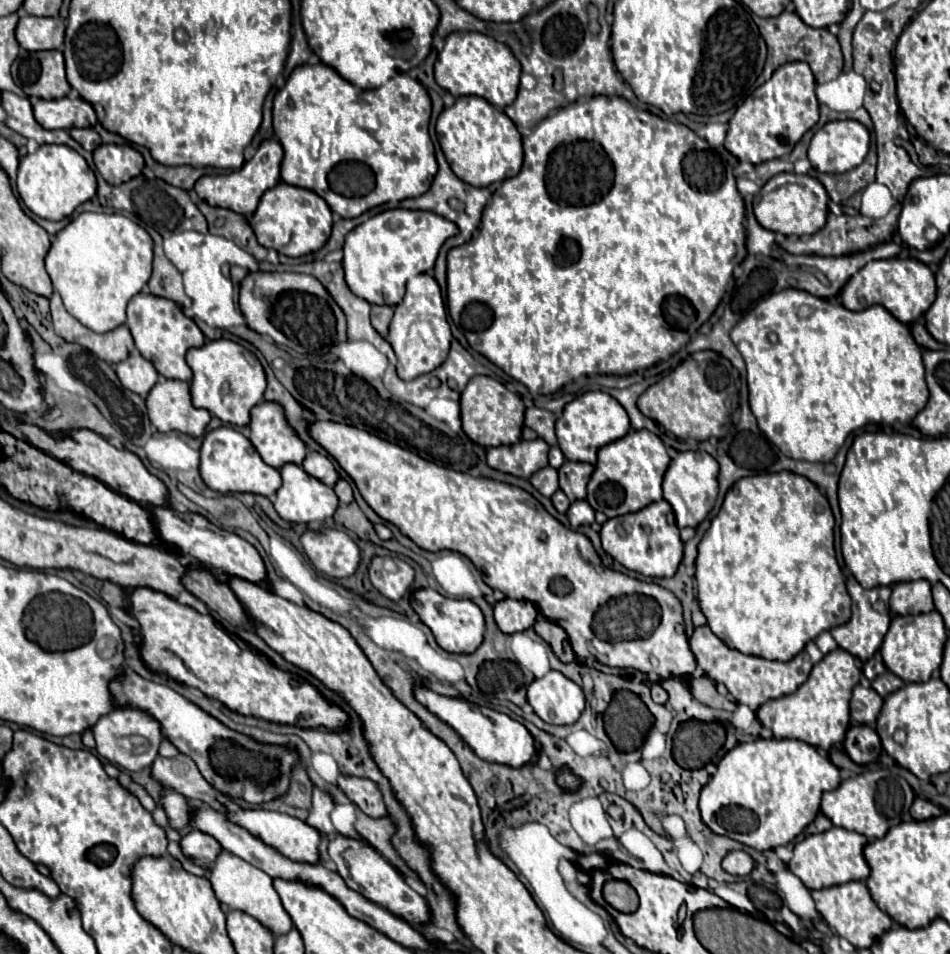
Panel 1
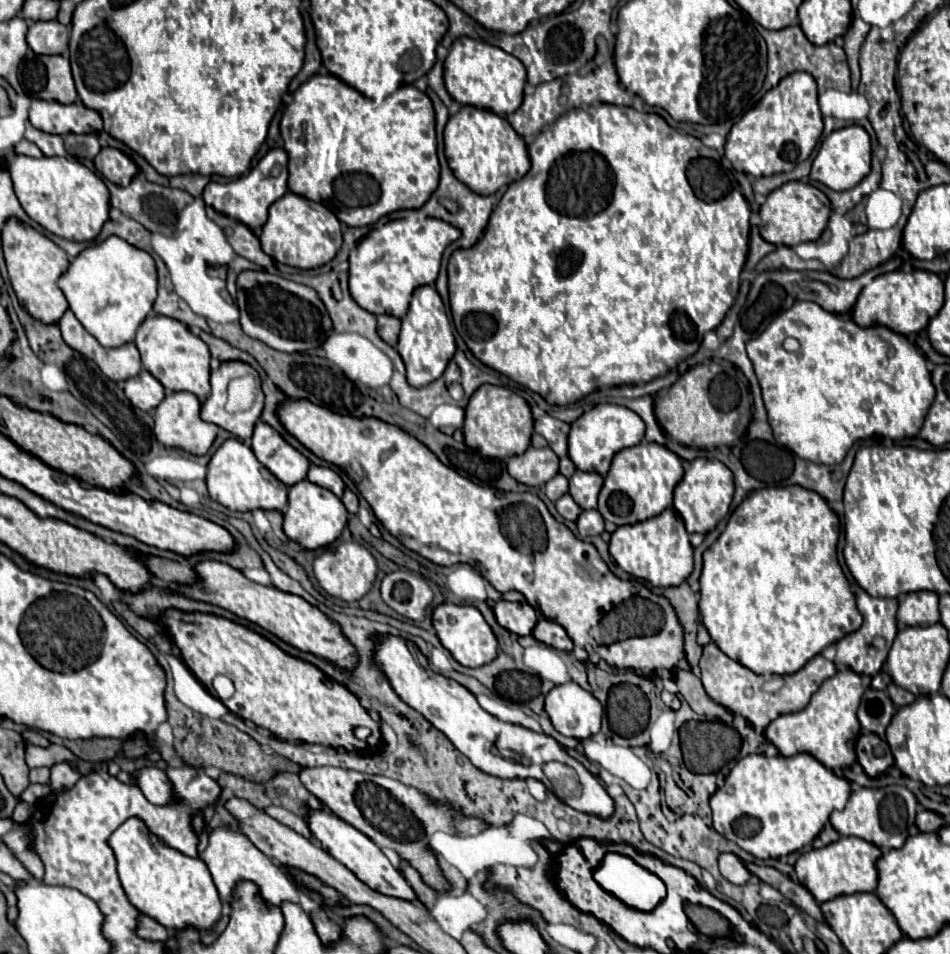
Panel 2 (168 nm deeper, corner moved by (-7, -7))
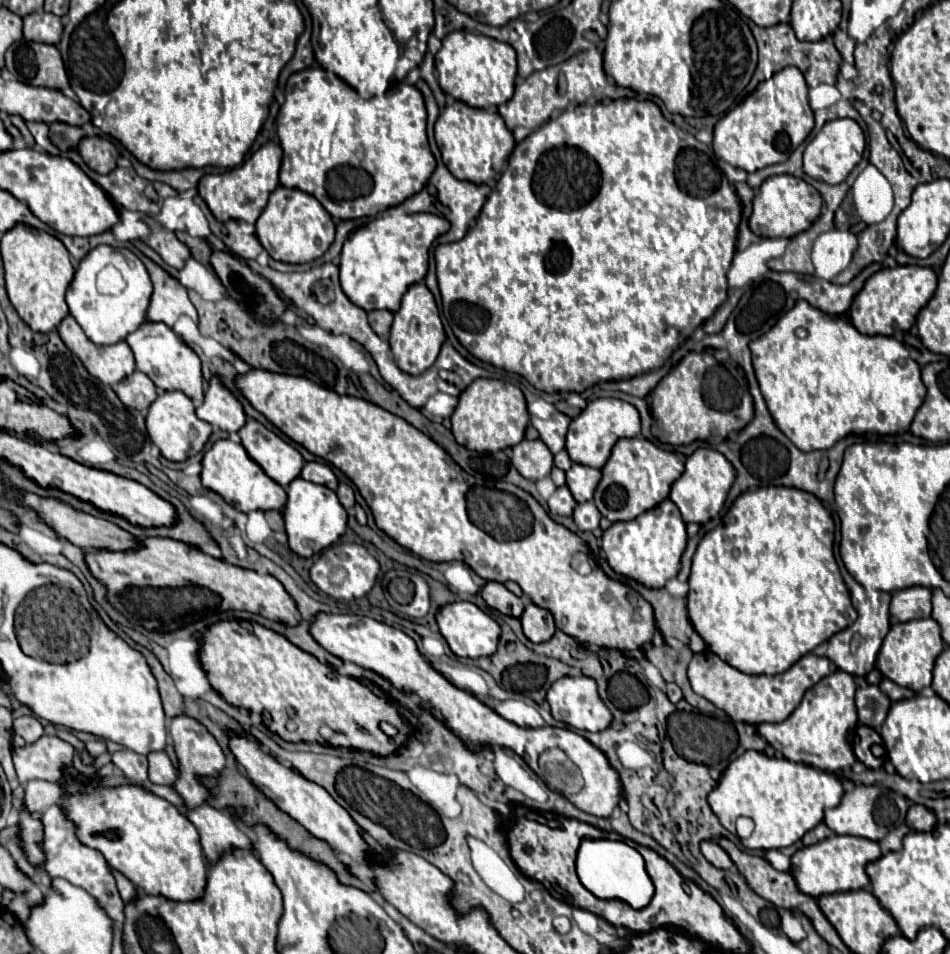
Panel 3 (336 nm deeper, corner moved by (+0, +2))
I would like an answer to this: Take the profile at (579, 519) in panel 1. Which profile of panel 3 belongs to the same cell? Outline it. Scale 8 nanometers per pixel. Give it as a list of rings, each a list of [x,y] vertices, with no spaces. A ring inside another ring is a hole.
[[[580,503],[574,507],[574,523],[580,531],[594,531],[600,523],[600,511],[594,503]]]

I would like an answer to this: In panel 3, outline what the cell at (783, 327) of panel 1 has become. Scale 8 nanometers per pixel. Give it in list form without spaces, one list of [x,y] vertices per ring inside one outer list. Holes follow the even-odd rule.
[[[798,301],[764,337],[752,341],[750,349],[762,395],[778,429],[802,451],[830,449],[850,433],[904,433],[910,429],[910,423],[926,397],[920,367],[910,359],[908,349],[900,341],[886,335],[862,335],[846,317],[826,315],[806,301]],[[798,327],[808,329],[806,339],[794,335]]]

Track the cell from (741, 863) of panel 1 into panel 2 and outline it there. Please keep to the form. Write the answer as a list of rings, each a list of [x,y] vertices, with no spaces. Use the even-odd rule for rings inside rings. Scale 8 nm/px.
[[[721,854],[719,856],[719,870],[729,882],[739,884],[739,886],[747,884],[747,880],[751,878],[751,872],[745,868],[745,864],[735,854]]]

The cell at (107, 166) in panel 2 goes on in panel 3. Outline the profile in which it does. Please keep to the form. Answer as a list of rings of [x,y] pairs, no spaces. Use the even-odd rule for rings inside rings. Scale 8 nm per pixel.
[[[84,137],[78,145],[78,153],[84,163],[96,173],[110,173],[116,167],[118,151],[116,147],[102,137]]]

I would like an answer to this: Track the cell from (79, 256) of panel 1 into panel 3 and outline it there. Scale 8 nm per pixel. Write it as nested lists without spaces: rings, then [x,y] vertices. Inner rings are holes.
[[[100,245],[78,263],[76,277],[66,293],[66,303],[70,307],[72,317],[78,321],[78,325],[94,345],[114,345],[118,341],[124,341],[128,333],[136,331],[146,321],[150,295],[152,295],[150,277],[146,273],[146,267],[134,253],[130,253],[128,249],[112,249],[108,245]],[[106,265],[114,265],[124,279],[124,287],[114,295],[102,295],[96,287],[98,273]]]

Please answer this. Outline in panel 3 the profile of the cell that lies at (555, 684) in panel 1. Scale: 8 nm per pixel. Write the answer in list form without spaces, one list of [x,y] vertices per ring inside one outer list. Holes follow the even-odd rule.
[[[562,677],[558,679],[546,695],[546,701],[550,703],[552,709],[552,717],[556,721],[562,721],[566,725],[572,725],[576,729],[586,729],[586,731],[604,731],[610,727],[612,723],[612,713],[610,709],[604,705],[604,701],[598,695],[598,685],[594,679],[590,677]]]

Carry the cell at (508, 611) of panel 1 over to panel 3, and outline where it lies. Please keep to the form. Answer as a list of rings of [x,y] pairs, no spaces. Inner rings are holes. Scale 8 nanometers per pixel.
[[[488,581],[482,589],[482,597],[488,603],[488,607],[494,607],[500,613],[510,615],[510,617],[520,617],[524,611],[522,601],[512,591],[508,591],[502,583]]]

